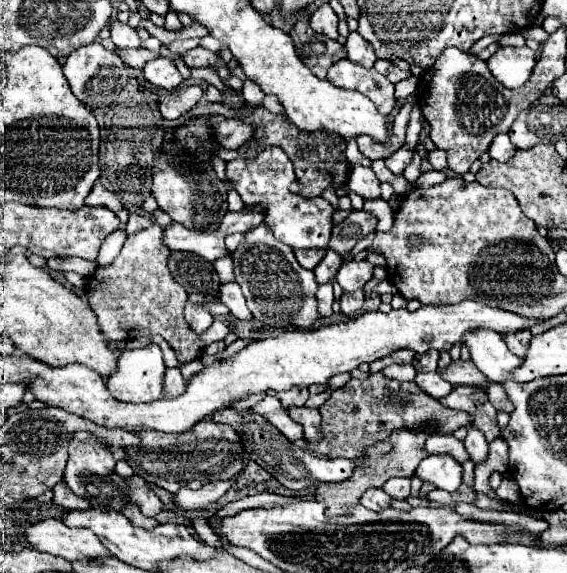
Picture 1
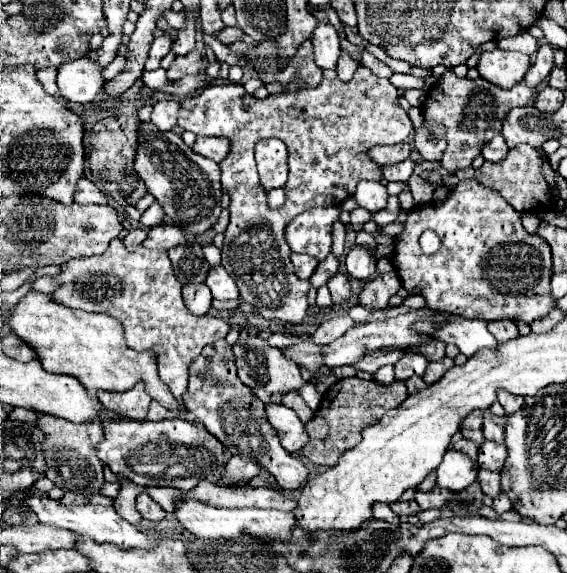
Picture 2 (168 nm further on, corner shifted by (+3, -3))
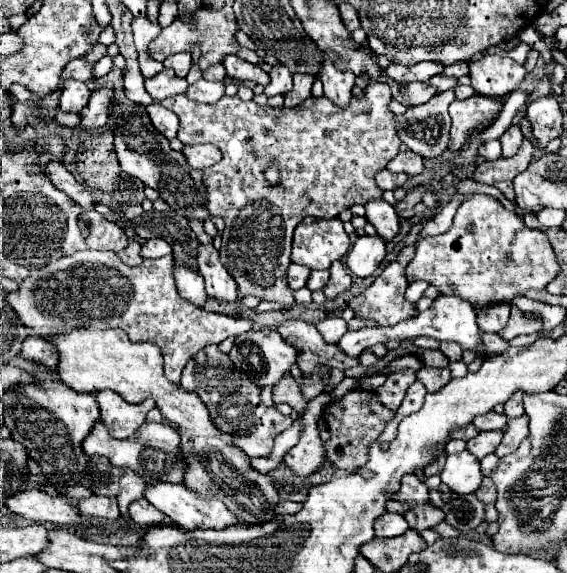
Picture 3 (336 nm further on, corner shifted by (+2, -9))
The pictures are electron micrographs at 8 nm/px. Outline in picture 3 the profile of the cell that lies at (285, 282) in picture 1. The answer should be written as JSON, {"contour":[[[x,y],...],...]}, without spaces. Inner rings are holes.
{"contour":[[[367,83],[365,87],[365,93],[363,97],[353,97],[351,99],[351,105],[347,109],[341,109],[337,107],[335,103],[329,103],[329,99],[325,97],[309,97],[305,103],[301,103],[299,107],[293,107],[293,109],[287,109],[287,107],[267,107],[267,105],[257,105],[255,101],[241,101],[239,97],[221,97],[217,103],[213,105],[207,105],[207,103],[197,103],[193,99],[189,99],[187,95],[173,95],[165,101],[161,101],[163,107],[167,107],[169,111],[173,111],[177,117],[179,117],[179,133],[177,133],[177,139],[183,143],[183,145],[199,145],[199,143],[213,143],[221,149],[223,153],[223,159],[219,163],[215,163],[213,167],[207,167],[203,169],[203,183],[205,183],[205,189],[207,189],[207,203],[205,203],[205,209],[209,211],[211,217],[223,217],[225,221],[225,229],[223,229],[223,247],[221,247],[221,263],[225,263],[225,269],[233,275],[233,279],[237,281],[237,287],[239,287],[239,293],[245,297],[245,295],[255,295],[259,299],[265,299],[265,301],[277,301],[281,305],[287,305],[287,307],[293,307],[295,305],[295,299],[293,299],[293,291],[289,289],[289,285],[285,283],[285,271],[291,263],[291,239],[293,239],[293,231],[295,227],[307,217],[321,217],[321,219],[331,219],[331,217],[337,217],[343,209],[349,209],[353,207],[355,203],[369,203],[373,199],[381,199],[383,197],[383,191],[379,187],[375,187],[375,173],[379,169],[385,169],[385,165],[399,153],[399,147],[401,147],[401,141],[397,139],[397,129],[395,129],[395,123],[393,123],[393,113],[389,111],[389,87],[385,87],[385,83]],[[271,163],[277,163],[277,169],[279,169],[279,183],[277,185],[271,185],[265,175],[263,175],[263,165],[271,165]]]}

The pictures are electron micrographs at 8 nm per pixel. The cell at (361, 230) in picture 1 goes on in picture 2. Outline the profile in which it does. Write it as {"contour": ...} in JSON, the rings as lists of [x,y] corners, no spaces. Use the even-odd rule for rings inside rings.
{"contour":[[[388,197],[388,205],[376,213],[372,213],[372,221],[378,225],[378,227],[384,227],[388,223],[394,223],[396,217],[400,213],[400,203],[398,203],[398,197]]]}

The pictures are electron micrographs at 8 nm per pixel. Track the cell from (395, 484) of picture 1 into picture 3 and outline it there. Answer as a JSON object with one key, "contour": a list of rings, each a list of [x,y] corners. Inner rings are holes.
{"contour":[[[427,503],[427,505],[415,505],[403,517],[407,519],[411,529],[423,531],[423,529],[433,529],[437,523],[441,523],[445,519],[445,513],[439,507]]]}

